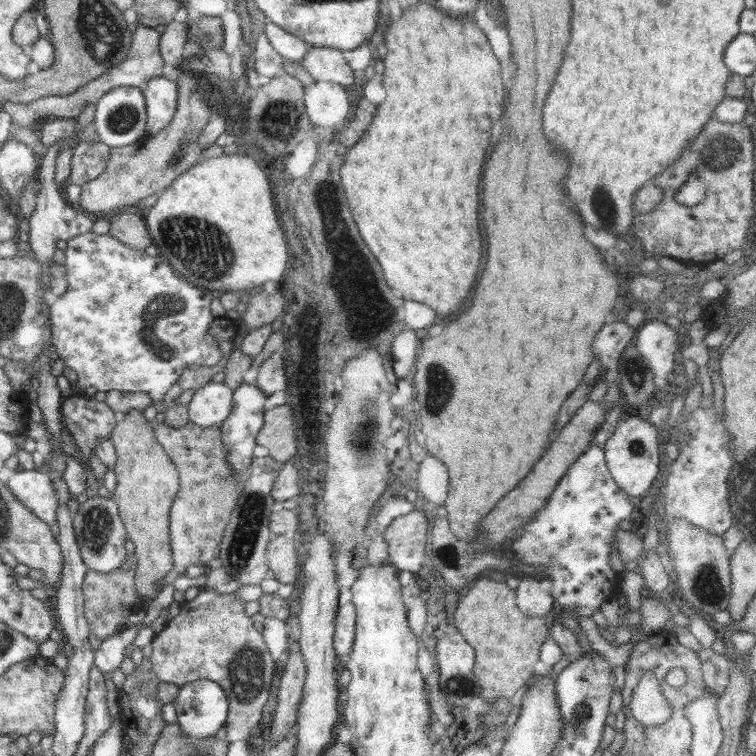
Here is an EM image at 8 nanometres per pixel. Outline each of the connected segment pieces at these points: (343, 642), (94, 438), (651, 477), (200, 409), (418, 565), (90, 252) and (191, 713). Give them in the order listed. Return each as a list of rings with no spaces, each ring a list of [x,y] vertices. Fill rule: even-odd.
[[[352,602],[338,605],[337,608],[334,618],[333,647],[338,661],[345,665],[349,661],[349,654],[354,646],[356,612]]]
[[[70,395],[61,404],[61,418],[79,453],[88,462],[100,438],[109,439],[116,426],[114,411],[103,401]]]
[[[636,412],[624,417],[603,448],[607,467],[615,483],[630,496],[644,496],[658,476],[661,454],[658,449],[658,428],[644,421]]]
[[[210,382],[200,387],[188,403],[189,420],[206,428],[220,425],[230,414],[233,390],[224,383]]]
[[[418,509],[405,515],[397,516],[383,532],[383,538],[388,543],[390,562],[398,572],[408,571],[419,576],[425,569],[425,552],[428,544],[428,520]]]
[[[92,231],[83,235],[75,236],[67,241],[63,267],[65,268],[65,277],[68,290],[62,293],[62,296],[54,296],[49,302],[49,315],[51,318],[51,344],[55,346],[55,352],[58,357],[76,372],[78,379],[77,385],[81,389],[94,387],[100,392],[110,392],[110,390],[120,390],[122,392],[145,392],[149,394],[154,402],[162,400],[164,394],[176,385],[182,371],[190,366],[214,366],[222,359],[222,350],[218,341],[208,333],[208,329],[214,322],[214,317],[210,312],[210,302],[215,292],[210,289],[192,285],[179,275],[166,260],[160,256],[150,256],[146,251],[139,251],[122,244],[120,240],[106,235],[98,235]]]
[[[207,679],[180,686],[173,705],[182,732],[198,739],[215,736],[229,713],[226,693]]]

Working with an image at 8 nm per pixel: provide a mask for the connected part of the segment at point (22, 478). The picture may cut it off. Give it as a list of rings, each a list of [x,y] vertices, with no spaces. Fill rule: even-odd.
[[[24,469],[8,478],[6,486],[38,518],[49,525],[57,522],[57,494],[47,473]]]

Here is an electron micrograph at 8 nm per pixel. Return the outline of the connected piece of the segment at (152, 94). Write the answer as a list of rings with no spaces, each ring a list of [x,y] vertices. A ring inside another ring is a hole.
[[[160,76],[148,82],[143,92],[147,108],[147,124],[144,139],[156,136],[170,125],[178,103],[177,82]]]

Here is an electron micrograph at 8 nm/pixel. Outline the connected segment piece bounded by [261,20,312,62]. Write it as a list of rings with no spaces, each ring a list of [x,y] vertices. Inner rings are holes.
[[[267,20],[261,29],[265,33],[270,44],[276,52],[279,52],[284,59],[294,62],[302,62],[311,45],[301,38],[290,34],[287,30],[280,28],[277,24]]]

